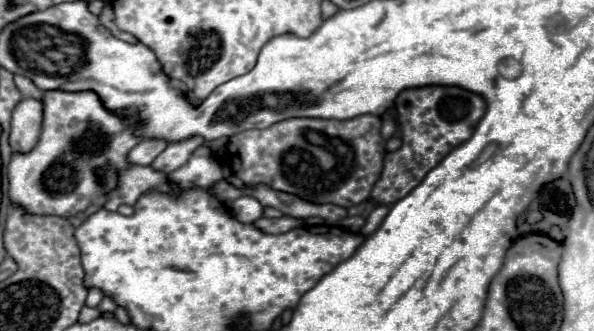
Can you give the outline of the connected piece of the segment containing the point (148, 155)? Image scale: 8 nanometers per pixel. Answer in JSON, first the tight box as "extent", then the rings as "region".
{"extent":[128,139,168,165],"region":[[[142,139],[128,155],[128,161],[134,165],[152,165],[152,161],[168,147],[168,141],[156,141],[156,139]]]}

